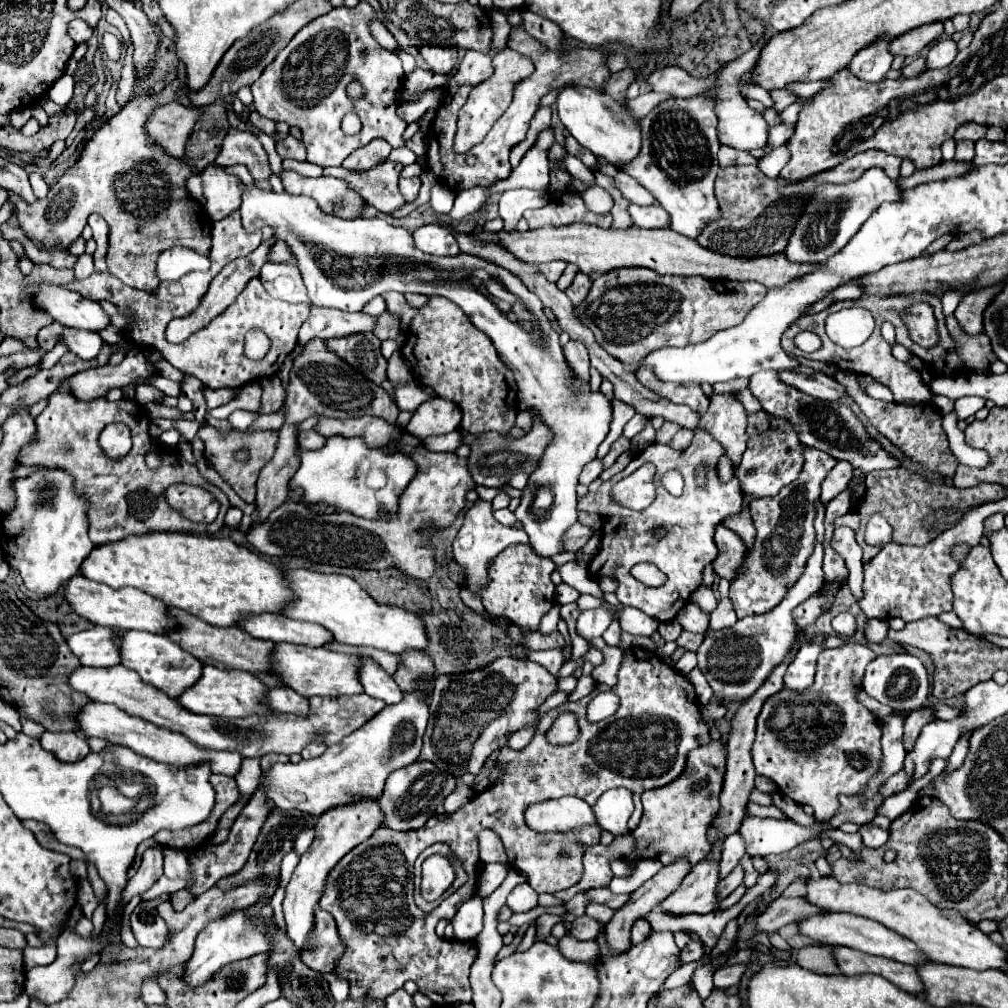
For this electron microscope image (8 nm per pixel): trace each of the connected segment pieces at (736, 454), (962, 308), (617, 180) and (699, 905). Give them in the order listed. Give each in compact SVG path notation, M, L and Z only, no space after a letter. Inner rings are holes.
M737 391L729 393L713 393L711 405L703 415L697 429L709 431L723 447L725 455L739 465L741 453L745 453L747 443L747 411L737 401Z
M1001 281L997 285L991 285L991 287L975 289L973 293L963 297L963 301L959 303L959 307L955 311L955 317L959 319L959 323L965 329L965 333L973 335L973 333L983 331L983 311L995 299L995 295L1001 293L1003 285L1005 285L1005 281Z
M619 171L613 177L613 187L621 191L621 195L635 205L651 205L651 193L639 185L633 177L629 177L625 171Z
M719 839L713 845L713 851L709 853L707 861L701 861L693 865L691 873L683 879L677 891L673 891L665 901L661 901L661 909L669 915L691 915L691 913L709 913L715 907L729 909L745 895L745 887L739 885L727 899L717 901L715 887L719 883L719 861L721 861L721 843Z

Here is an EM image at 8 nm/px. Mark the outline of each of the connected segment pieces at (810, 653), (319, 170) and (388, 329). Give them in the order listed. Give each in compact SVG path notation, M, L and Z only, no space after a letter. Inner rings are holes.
M829 636L824 643L801 645L799 653L795 655L795 659L791 661L791 665L787 667L787 673L783 677L783 683L787 689L791 691L803 691L809 685L813 685L813 677L815 677L815 663L817 657L824 649L835 648L845 644L845 640L835 636Z
M283 161L283 169L293 169L305 177L321 177L323 175L323 167L317 167L313 163L299 163L299 161Z
M385 311L377 317L377 329L373 329L373 333L377 335L377 338L380 341L387 339L393 339L397 341L399 349L403 346L406 336L399 335L399 317Z

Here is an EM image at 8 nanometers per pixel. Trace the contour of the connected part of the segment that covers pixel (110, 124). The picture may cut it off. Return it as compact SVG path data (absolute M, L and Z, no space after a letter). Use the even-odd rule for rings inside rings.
M175 79L161 93L137 97L113 115L85 145L79 161L49 189L45 199L27 203L17 193L9 193L17 207L23 233L31 237L39 249L45 249L57 239L63 249L67 249L77 235L81 235L87 217L99 213L109 225L108 269L129 287L143 291L157 289L155 261L167 247L181 245L209 257L211 221L185 189L185 179L193 175L193 169L179 159L161 153L161 149L149 147L143 131L149 113L157 105L173 101L177 87L179 81Z

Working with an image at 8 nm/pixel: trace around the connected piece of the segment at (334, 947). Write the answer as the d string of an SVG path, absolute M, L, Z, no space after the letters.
M323 909L315 911L315 927L311 933L311 941L315 949L301 953L303 963L319 973L331 973L335 969L335 963L341 959L341 953L345 951L345 943L337 933L337 925L331 913Z

